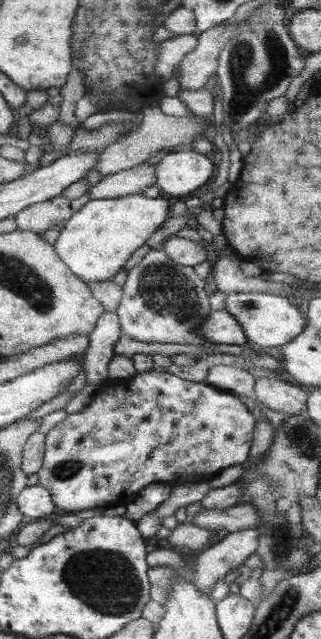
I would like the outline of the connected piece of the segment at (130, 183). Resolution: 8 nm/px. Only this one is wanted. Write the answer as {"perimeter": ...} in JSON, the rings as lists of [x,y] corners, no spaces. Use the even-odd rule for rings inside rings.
{"perimeter":[[[147,164],[105,176],[100,184],[91,188],[92,199],[122,198],[132,194],[144,194],[150,186],[156,186],[158,164]]]}

